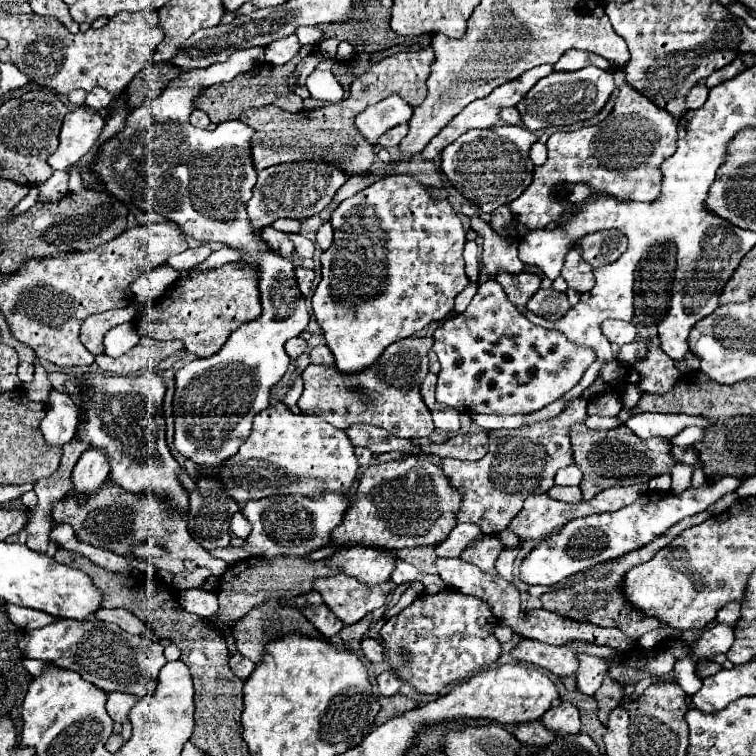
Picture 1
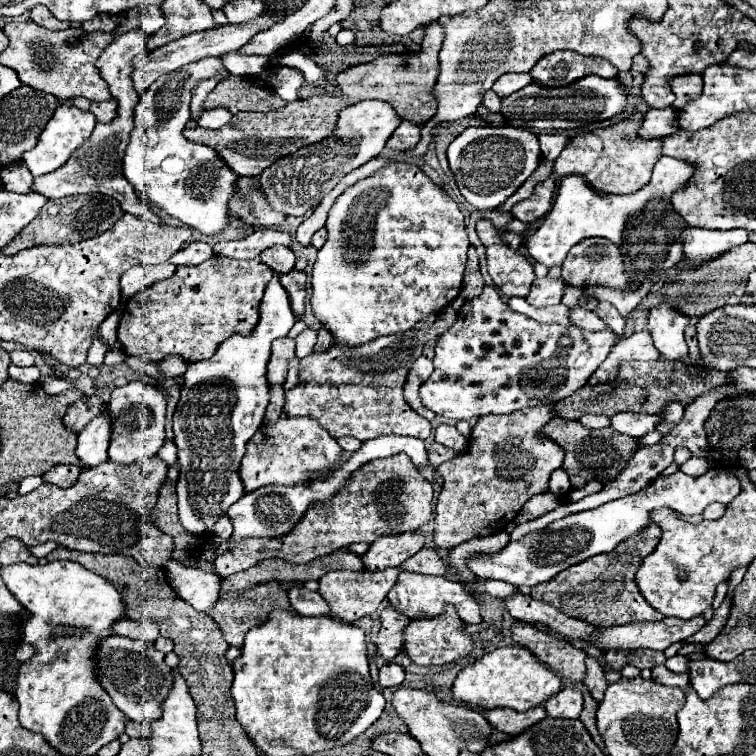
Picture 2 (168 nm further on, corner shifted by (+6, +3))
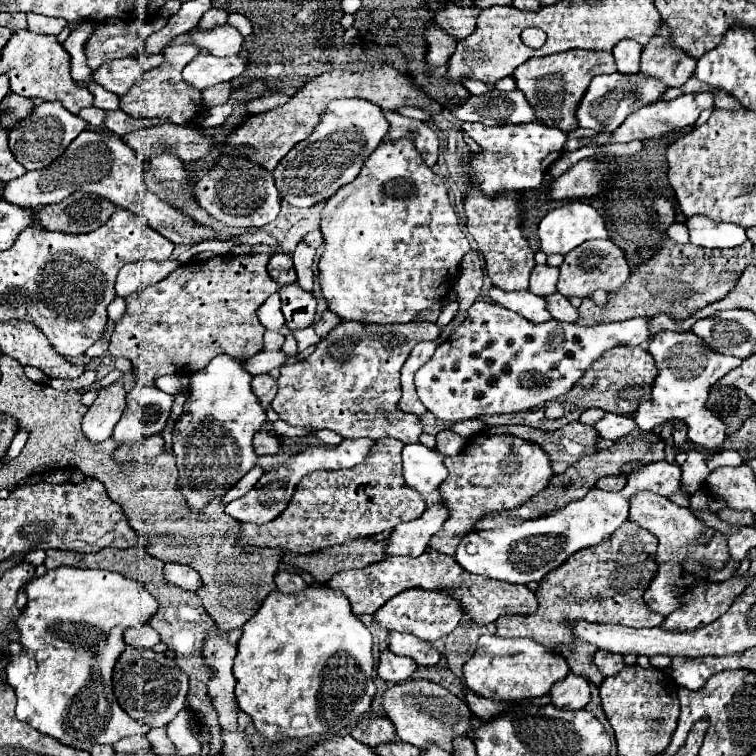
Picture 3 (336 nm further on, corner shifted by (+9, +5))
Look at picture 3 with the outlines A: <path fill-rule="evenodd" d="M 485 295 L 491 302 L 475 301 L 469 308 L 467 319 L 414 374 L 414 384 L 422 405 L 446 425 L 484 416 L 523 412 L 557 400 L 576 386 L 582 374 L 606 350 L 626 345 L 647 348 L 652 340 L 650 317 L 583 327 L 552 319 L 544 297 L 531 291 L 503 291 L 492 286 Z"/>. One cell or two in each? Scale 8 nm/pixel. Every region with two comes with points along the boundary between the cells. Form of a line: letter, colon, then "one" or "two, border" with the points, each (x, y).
A: two, border (491, 302), (515, 311), (535, 323), (552, 319)

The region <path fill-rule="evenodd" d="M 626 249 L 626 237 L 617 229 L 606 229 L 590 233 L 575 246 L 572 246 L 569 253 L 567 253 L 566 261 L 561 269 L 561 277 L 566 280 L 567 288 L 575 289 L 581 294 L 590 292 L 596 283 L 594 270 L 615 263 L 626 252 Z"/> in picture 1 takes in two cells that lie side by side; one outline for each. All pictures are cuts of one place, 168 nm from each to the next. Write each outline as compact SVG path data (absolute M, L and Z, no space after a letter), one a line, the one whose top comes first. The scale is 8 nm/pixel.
M617 229L595 231L583 237L578 244L582 259L593 271L615 263L627 249L626 237Z
M579 244L572 246L565 257L561 277L566 280L567 288L575 289L578 293L587 293L595 287L595 272L590 265L582 259Z

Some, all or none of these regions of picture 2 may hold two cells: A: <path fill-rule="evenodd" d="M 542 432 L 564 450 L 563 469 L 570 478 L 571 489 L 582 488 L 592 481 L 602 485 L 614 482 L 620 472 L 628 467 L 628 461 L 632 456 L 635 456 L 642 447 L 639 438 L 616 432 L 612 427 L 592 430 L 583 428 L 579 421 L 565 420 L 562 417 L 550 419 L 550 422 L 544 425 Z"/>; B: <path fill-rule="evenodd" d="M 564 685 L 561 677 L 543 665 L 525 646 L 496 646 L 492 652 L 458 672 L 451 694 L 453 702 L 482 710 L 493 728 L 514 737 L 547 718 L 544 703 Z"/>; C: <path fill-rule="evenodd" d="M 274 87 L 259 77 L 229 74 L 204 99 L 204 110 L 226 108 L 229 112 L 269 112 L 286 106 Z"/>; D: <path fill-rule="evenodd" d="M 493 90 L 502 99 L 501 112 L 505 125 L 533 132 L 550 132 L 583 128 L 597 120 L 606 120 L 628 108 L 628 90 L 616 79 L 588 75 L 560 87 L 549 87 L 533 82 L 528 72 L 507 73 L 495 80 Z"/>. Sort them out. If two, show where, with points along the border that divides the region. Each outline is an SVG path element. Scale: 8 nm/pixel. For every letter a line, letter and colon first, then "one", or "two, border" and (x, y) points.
A: one
B: two, border (543, 705), (536, 705), (522, 712), (509, 707), (496, 707), (484, 712)
C: one
D: two, border (532, 82), (516, 90), (501, 98)

